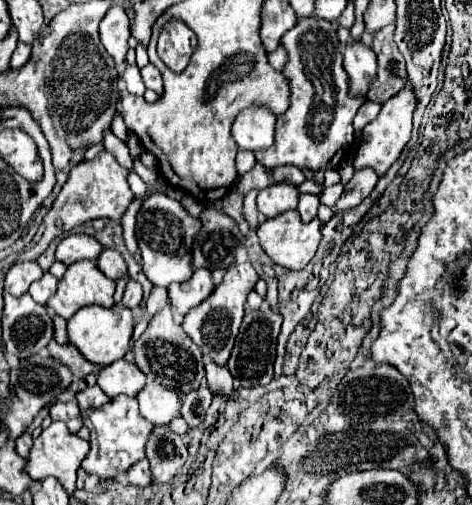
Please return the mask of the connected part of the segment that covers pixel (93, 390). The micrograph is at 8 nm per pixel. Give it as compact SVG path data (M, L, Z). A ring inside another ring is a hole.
M97 384L91 386L91 388L85 388L85 390L81 390L81 392L77 392L75 398L77 398L81 410L99 408L99 406L103 406L103 404L107 404L107 402L111 400L111 398L97 386Z

